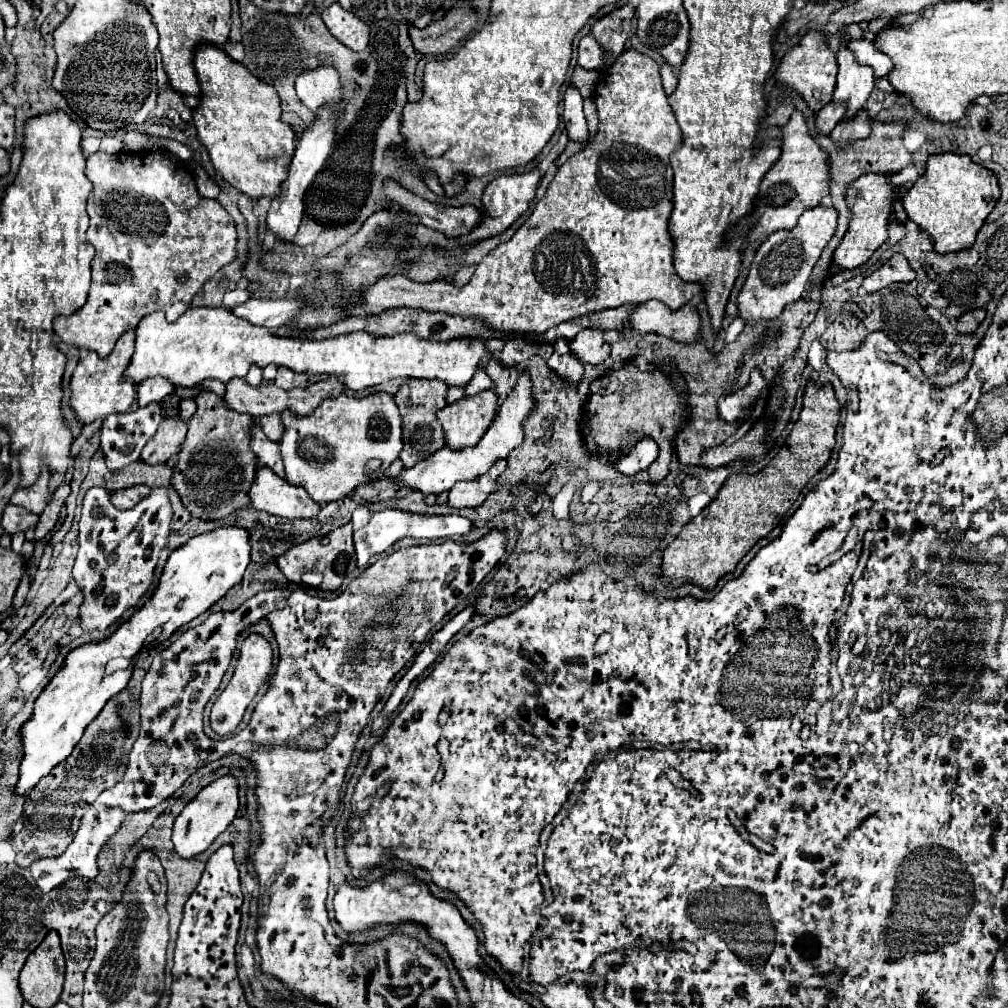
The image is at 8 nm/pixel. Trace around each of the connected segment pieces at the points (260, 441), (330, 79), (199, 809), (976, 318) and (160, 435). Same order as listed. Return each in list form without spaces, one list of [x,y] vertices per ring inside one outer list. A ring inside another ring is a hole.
[[[259,425],[253,427],[253,439],[251,439],[251,449],[255,451],[255,455],[259,457],[259,463],[277,471],[277,475],[285,477],[285,469],[283,469],[283,459],[281,459],[281,451],[279,451],[279,443],[273,443],[265,437],[265,433],[261,431]]]
[[[321,65],[317,69],[307,69],[295,79],[295,89],[299,99],[313,111],[321,105],[335,105],[341,97],[341,83],[339,73],[335,67]]]
[[[221,777],[207,787],[203,787],[197,797],[193,797],[185,809],[179,813],[173,825],[173,843],[175,843],[175,853],[183,859],[191,859],[199,853],[203,853],[219,833],[223,833],[231,821],[235,819],[239,809],[237,803],[237,785],[233,777]]]
[[[975,309],[975,311],[969,311],[969,313],[965,313],[963,317],[959,317],[959,321],[957,321],[957,329],[961,331],[961,333],[973,333],[979,325],[981,325],[981,321],[985,319],[985,309]]]
[[[179,417],[163,419],[157,433],[147,441],[147,445],[141,451],[141,461],[149,465],[161,465],[171,461],[171,457],[177,455],[181,441],[185,439],[187,423]]]

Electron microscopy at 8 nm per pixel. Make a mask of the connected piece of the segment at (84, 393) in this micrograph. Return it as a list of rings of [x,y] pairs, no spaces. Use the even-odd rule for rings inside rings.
[[[135,327],[121,335],[109,357],[101,359],[95,351],[89,351],[87,357],[81,359],[75,367],[75,373],[71,377],[71,407],[79,415],[81,423],[87,425],[97,417],[105,419],[111,413],[125,413],[131,407],[135,399],[135,383],[129,377],[125,377],[125,367],[129,365],[129,359],[133,355],[133,341]]]

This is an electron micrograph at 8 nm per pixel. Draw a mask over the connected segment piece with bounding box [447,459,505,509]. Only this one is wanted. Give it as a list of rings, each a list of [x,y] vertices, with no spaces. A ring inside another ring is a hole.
[[[501,459],[487,473],[479,475],[477,479],[455,483],[449,489],[449,501],[447,501],[447,505],[455,507],[455,509],[461,509],[461,507],[479,507],[489,497],[489,493],[495,491],[495,481],[501,477],[503,471],[505,471],[505,461]]]

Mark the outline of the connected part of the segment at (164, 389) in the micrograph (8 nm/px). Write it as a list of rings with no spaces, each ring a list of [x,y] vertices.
[[[165,377],[145,379],[143,383],[137,385],[137,401],[139,401],[139,407],[145,407],[145,405],[149,405],[153,401],[161,401],[173,389],[175,389],[175,383],[169,383],[169,379],[165,379]]]

